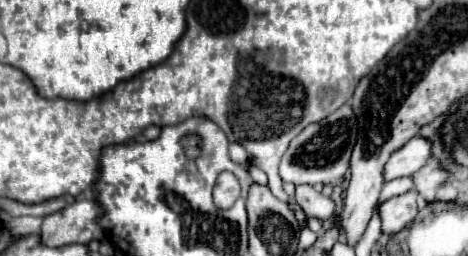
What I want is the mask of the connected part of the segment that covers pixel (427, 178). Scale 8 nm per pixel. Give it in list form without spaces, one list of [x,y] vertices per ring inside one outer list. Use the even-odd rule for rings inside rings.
[[[430,161],[428,165],[424,165],[420,171],[416,171],[412,175],[412,181],[414,181],[414,187],[420,195],[424,195],[424,199],[428,203],[434,201],[434,191],[446,181],[448,173],[440,169],[438,161]]]

